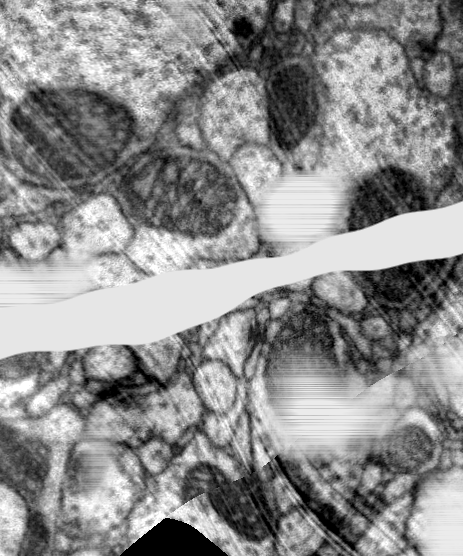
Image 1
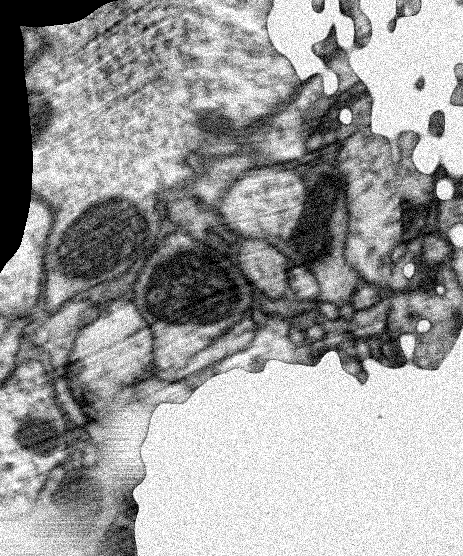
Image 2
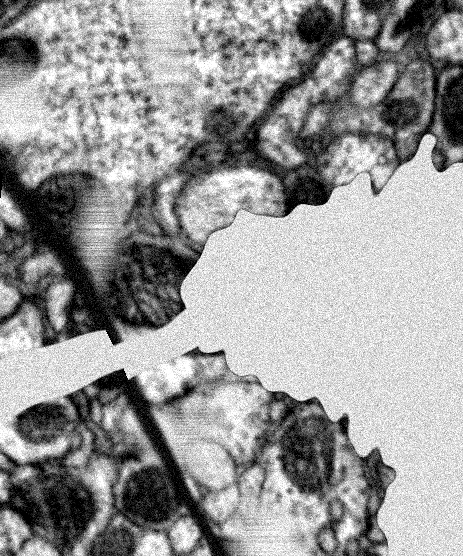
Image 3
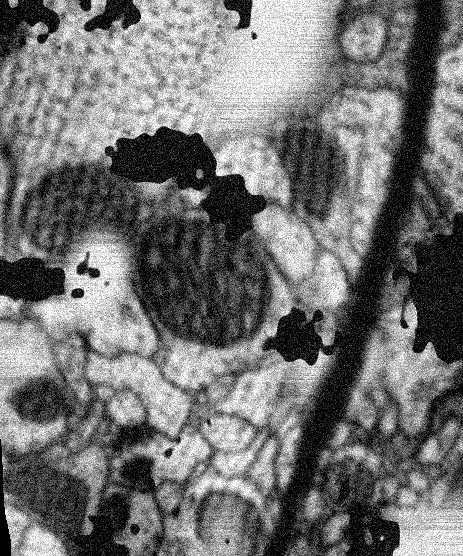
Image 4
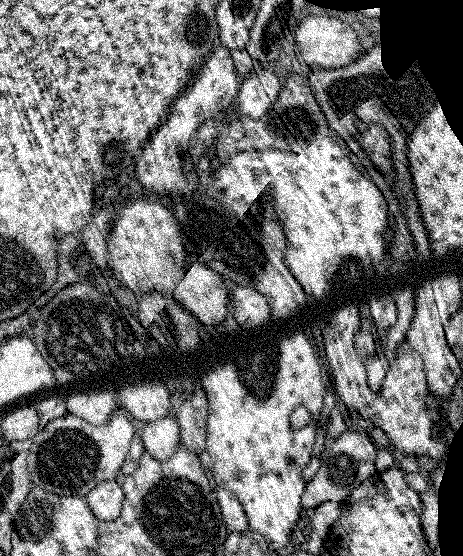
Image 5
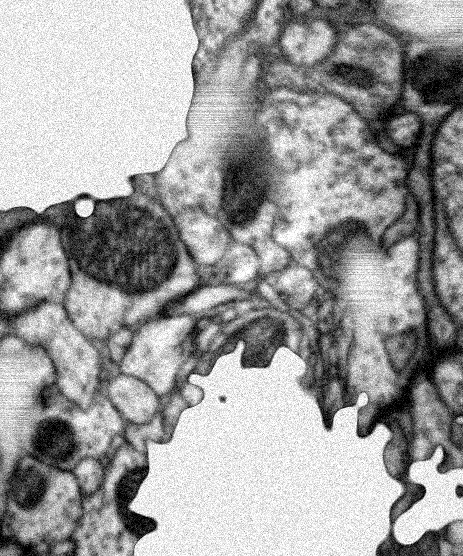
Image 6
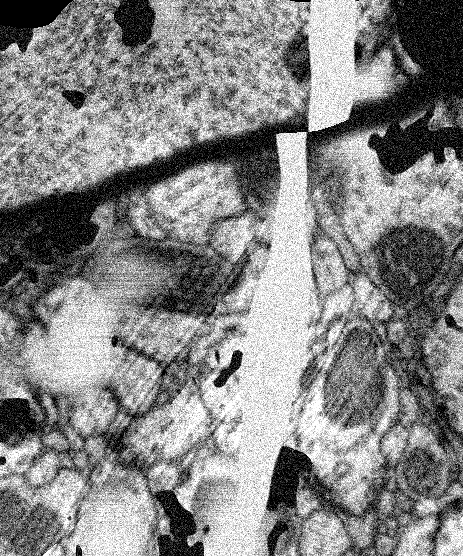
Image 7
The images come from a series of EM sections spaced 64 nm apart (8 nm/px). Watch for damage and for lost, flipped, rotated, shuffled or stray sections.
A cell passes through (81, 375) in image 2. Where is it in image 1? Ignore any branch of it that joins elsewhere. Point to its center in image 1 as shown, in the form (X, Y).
(96, 228)

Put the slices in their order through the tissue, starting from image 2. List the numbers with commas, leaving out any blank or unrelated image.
2, 5, 3, 6, 4, 1, 7

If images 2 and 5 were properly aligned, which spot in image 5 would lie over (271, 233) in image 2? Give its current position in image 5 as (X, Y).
(163, 287)

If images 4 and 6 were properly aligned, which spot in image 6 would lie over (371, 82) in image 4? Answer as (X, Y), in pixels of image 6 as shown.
(307, 84)

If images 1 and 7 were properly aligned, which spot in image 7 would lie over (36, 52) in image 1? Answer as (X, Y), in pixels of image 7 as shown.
(36, 192)

